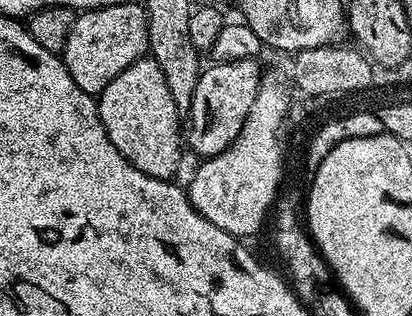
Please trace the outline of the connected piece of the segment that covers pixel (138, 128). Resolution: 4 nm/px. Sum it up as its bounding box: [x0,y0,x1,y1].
[98,58,182,180]

